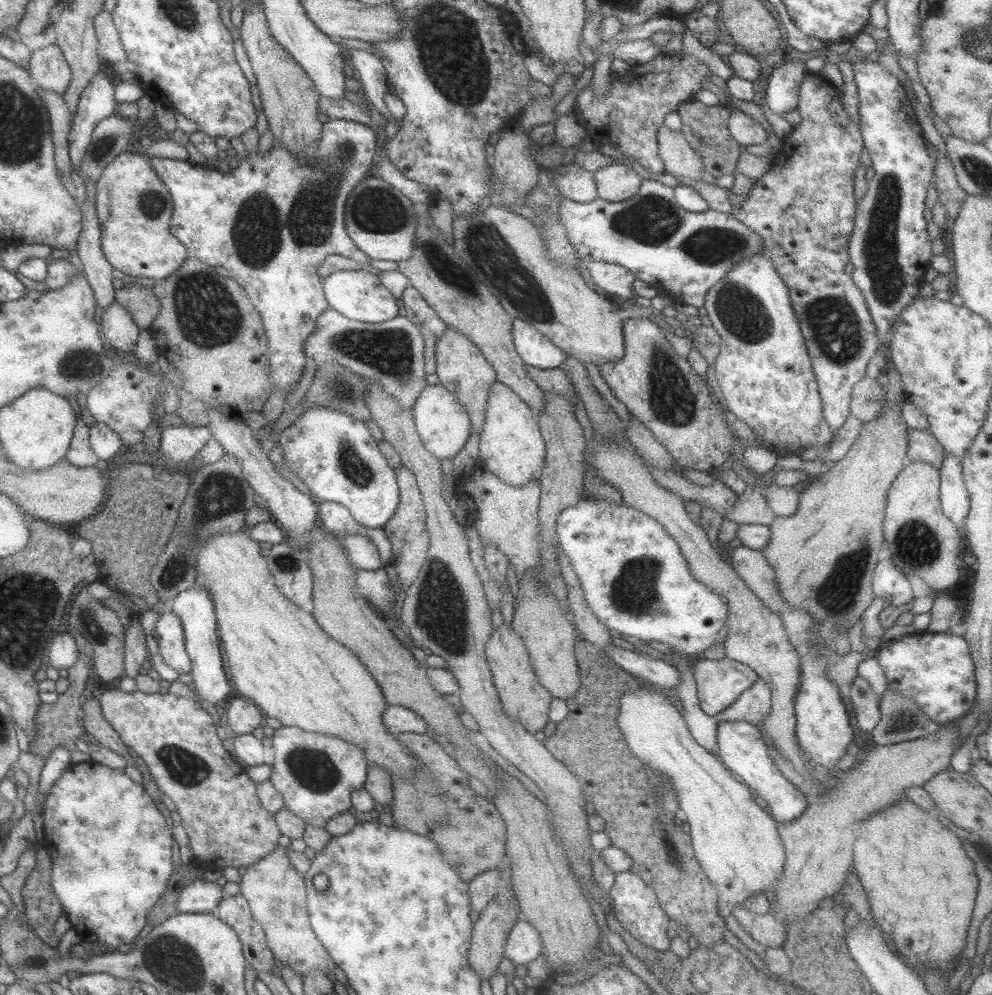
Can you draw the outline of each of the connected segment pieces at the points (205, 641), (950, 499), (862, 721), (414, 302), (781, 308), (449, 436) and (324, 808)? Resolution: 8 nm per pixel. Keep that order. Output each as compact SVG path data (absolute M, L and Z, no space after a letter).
M194 586L184 592L179 592L169 603L170 612L180 618L184 627L186 640L186 651L192 660L192 671L188 682L192 691L200 697L202 702L206 701L213 706L225 699L232 690L232 684L226 678L222 652L220 652L220 636L214 603L203 586Z
M946 453L939 473L941 476L941 505L944 514L963 534L964 521L970 508L970 497L963 479L959 458Z
M858 675L854 684L850 684L850 702L856 712L856 722L865 733L872 732L880 722L881 710L878 694L874 692L870 682Z
M408 286L401 297L404 310L408 317L419 329L425 344L425 371L427 374L436 372L436 341L443 335L447 324L437 315L437 312L424 300L424 297Z
M767 249L764 253L752 255L750 259L741 260L738 266L734 266L722 280L708 289L703 306L713 322L712 326L721 336L721 349L714 365L715 377L727 408L755 432L766 448L774 452L775 449L786 449L797 454L798 449L829 443L835 433L824 420L823 404L811 358L806 350L789 289L772 263Z
M426 385L411 408L411 414L422 442L440 460L452 460L466 444L473 428L466 407L444 385Z
M282 727L275 730L272 737L274 764L269 781L285 800L285 808L298 815L307 825L325 828L326 821L352 806L350 795L365 784L368 775L368 760L360 748L334 735L310 732L298 727Z

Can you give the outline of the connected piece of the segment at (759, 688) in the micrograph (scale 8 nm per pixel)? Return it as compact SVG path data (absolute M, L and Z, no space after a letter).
M758 678L754 685L747 689L734 704L731 704L724 712L716 717L719 722L745 720L756 724L766 718L771 711L771 688Z

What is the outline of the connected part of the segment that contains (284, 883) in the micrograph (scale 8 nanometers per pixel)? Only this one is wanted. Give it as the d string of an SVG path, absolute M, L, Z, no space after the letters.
M278 844L268 856L247 866L239 882L241 894L249 903L254 920L262 925L268 948L276 960L293 968L302 977L313 970L323 970L332 976L337 964L312 928L305 878L292 866L288 855L289 849Z

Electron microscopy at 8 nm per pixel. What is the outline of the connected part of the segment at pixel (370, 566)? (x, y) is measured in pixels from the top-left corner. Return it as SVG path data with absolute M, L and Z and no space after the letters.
M348 534L346 537L341 537L341 540L347 557L356 569L376 570L383 567L378 549L369 537Z

